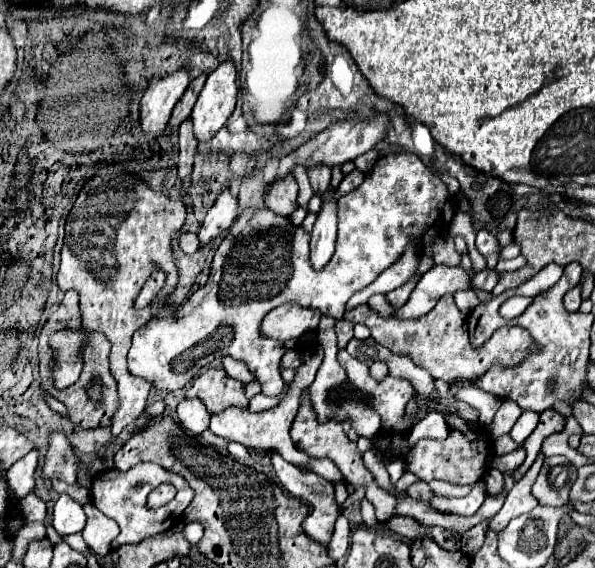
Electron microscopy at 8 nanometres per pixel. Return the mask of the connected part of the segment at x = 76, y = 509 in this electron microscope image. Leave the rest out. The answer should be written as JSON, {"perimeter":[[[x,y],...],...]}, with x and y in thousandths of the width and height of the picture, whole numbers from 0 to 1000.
{"perimeter":[[[103,871],[89,893],[89,928],[92,935],[106,935],[103,942],[136,938],[146,921],[146,907],[139,889],[123,882],[116,871]]]}

